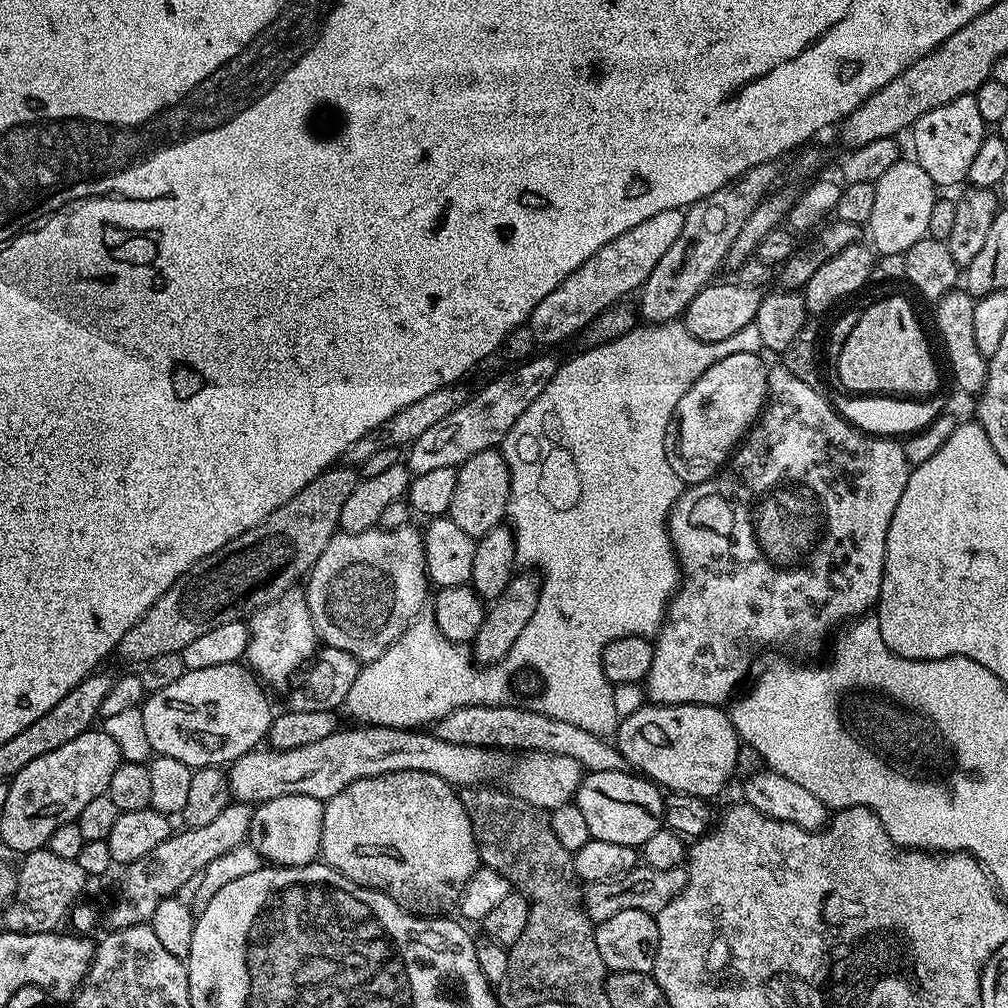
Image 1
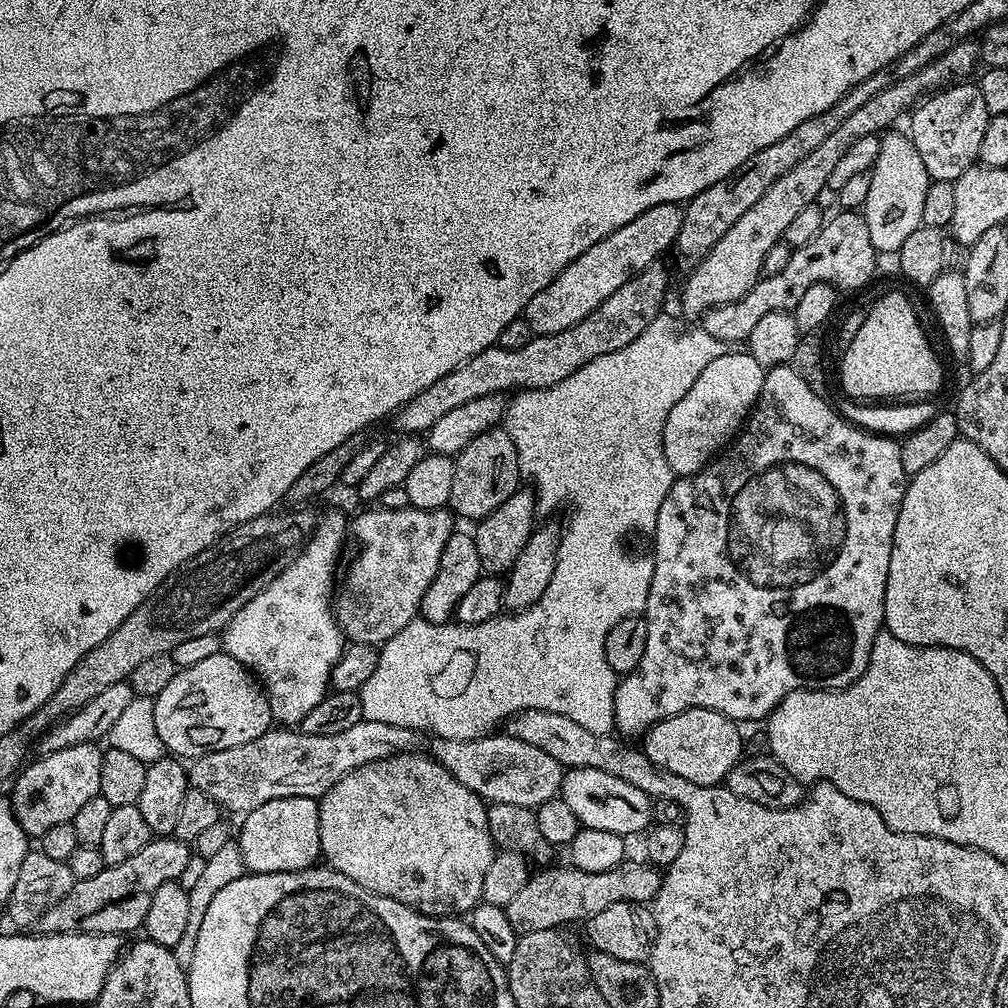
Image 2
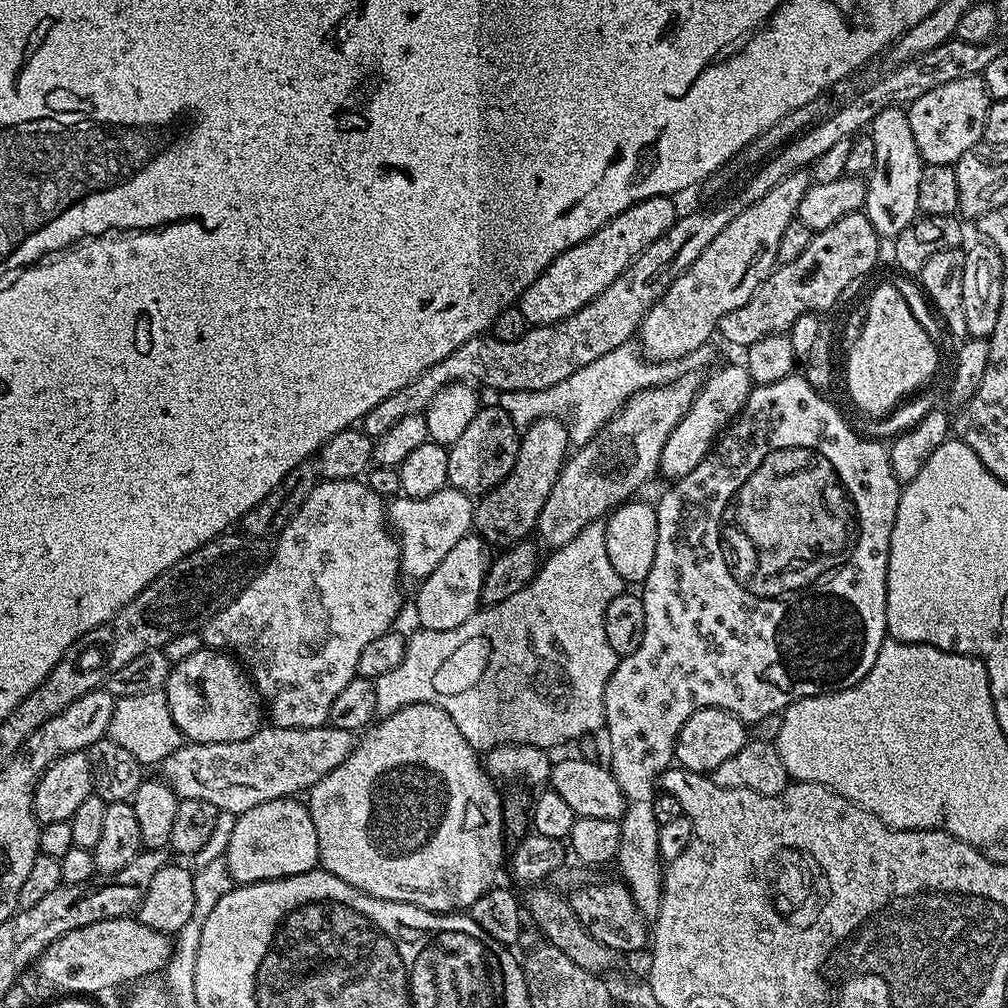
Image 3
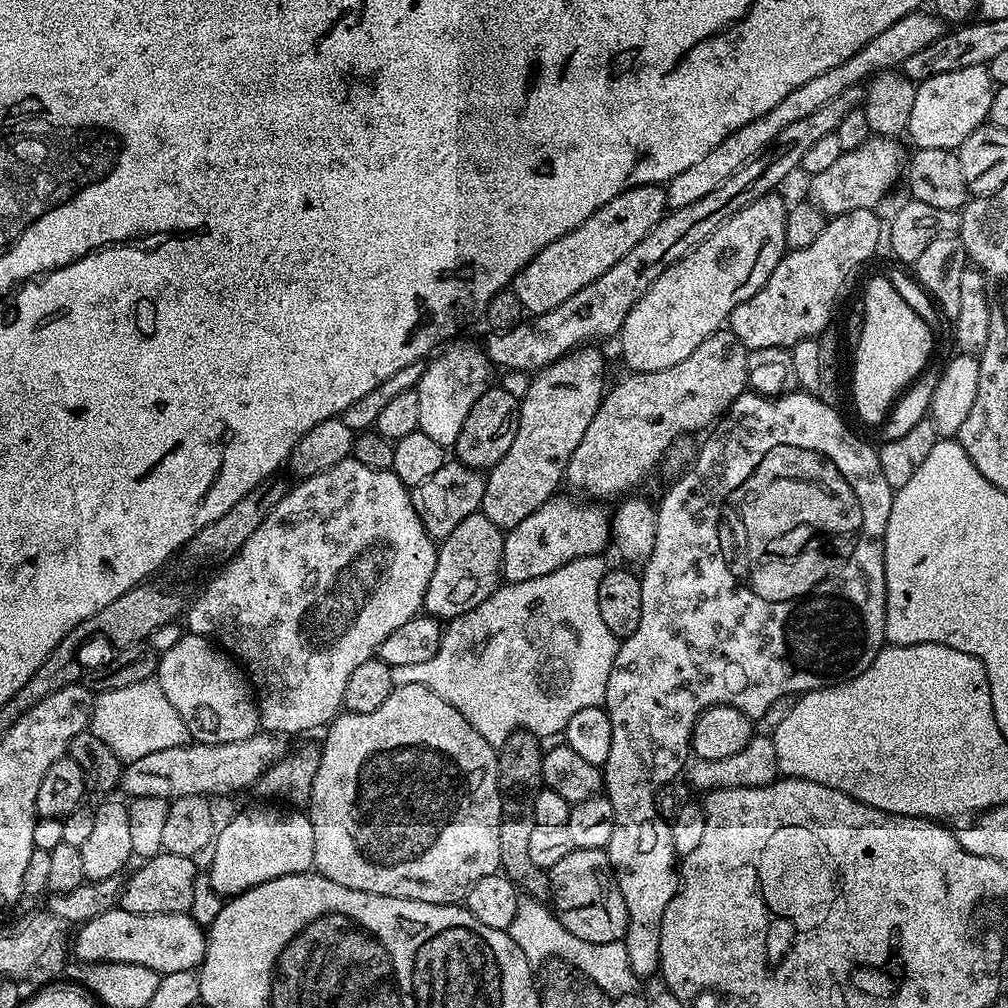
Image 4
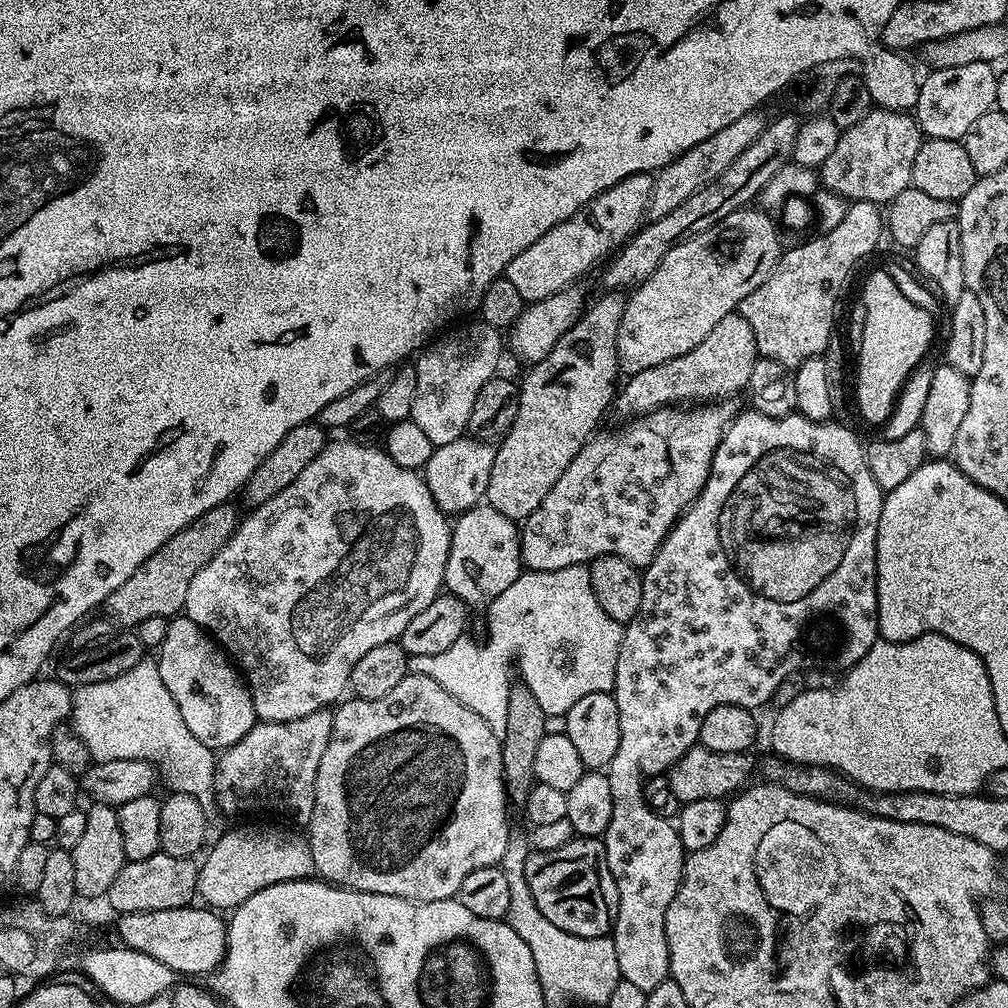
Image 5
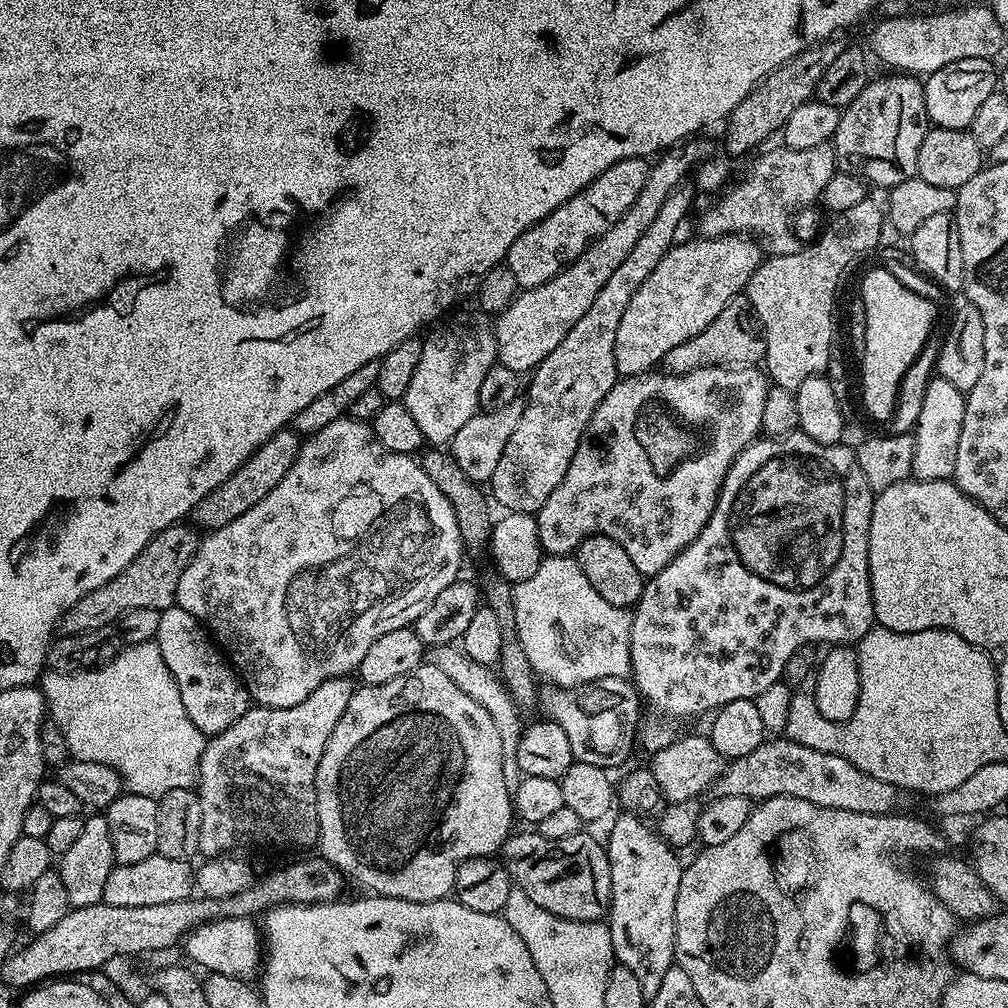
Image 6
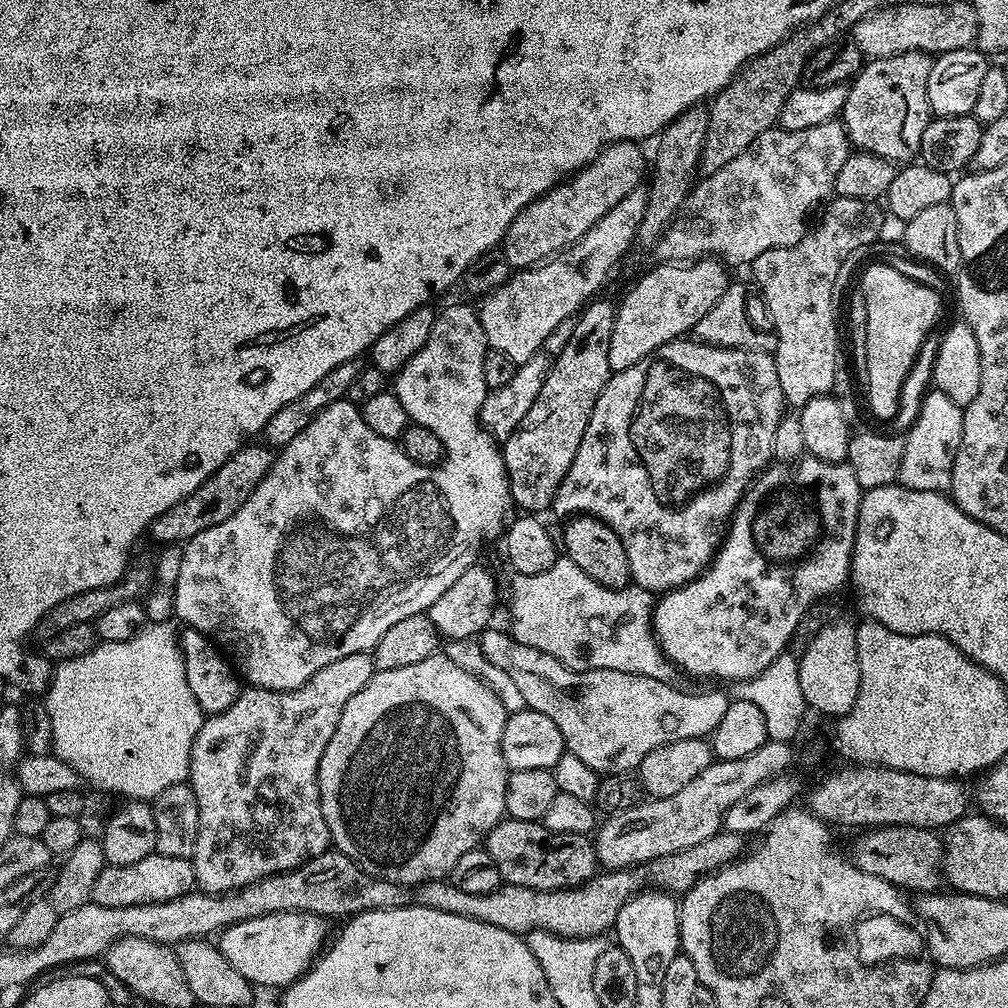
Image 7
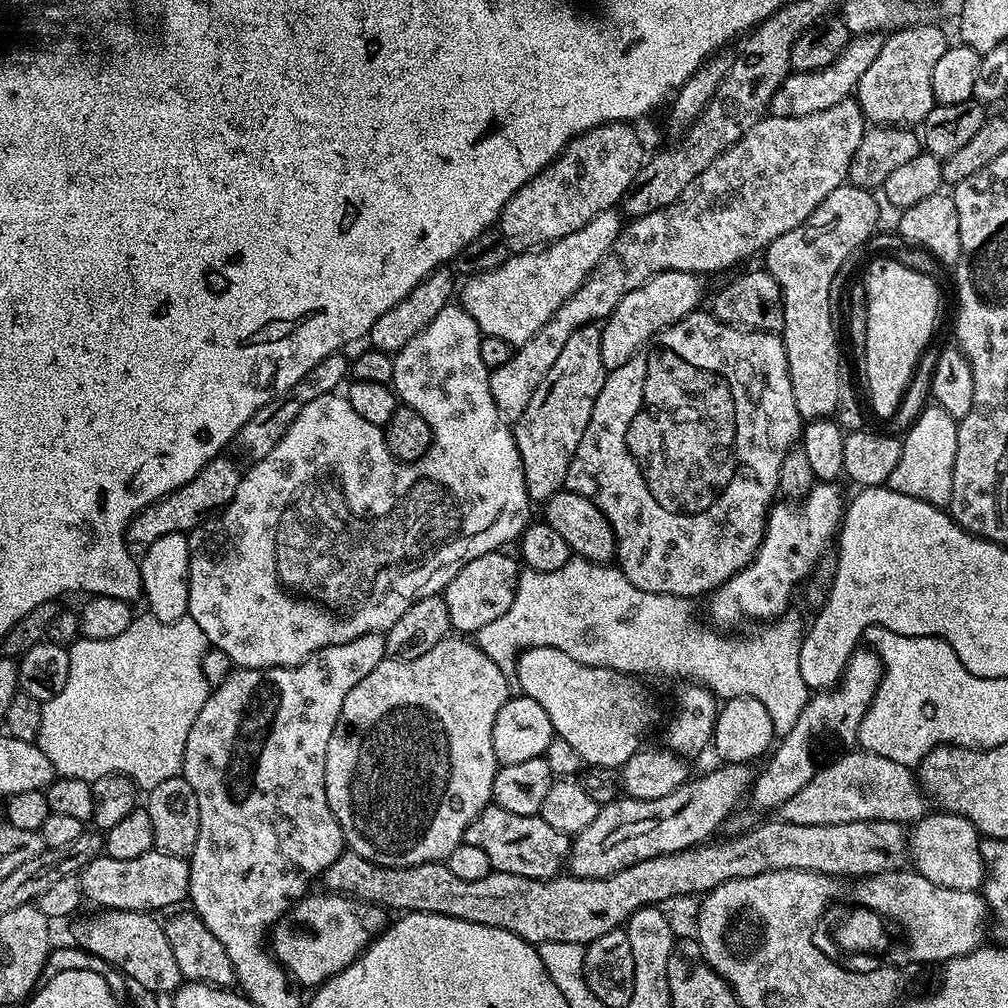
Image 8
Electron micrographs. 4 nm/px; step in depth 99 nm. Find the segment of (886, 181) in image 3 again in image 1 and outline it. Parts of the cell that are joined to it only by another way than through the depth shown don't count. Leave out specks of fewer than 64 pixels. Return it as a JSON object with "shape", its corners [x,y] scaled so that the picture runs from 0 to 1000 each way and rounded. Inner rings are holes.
{"shape":[[[894,157],[869,179],[867,188],[867,209],[863,212],[859,226],[865,229],[863,242],[873,254],[881,252],[897,252],[907,244],[907,240],[921,234],[923,224],[923,208],[927,208],[931,197],[928,181],[915,169],[908,158]]]}

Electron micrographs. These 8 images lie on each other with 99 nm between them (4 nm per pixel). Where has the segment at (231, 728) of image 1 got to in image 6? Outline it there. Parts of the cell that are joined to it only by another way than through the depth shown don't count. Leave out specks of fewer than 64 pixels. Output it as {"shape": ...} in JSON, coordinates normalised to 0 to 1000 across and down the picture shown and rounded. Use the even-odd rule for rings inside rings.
{"shape":[[[174,601],[162,603],[157,613],[154,637],[161,645],[161,654],[165,656],[165,661],[169,661],[169,669],[173,669],[173,677],[177,677],[177,688],[181,688],[181,700],[185,700],[185,708],[188,708],[188,716],[192,716],[192,720],[196,720],[196,724],[201,726],[203,731],[213,730],[226,723],[248,701],[250,693],[242,676],[221,644],[212,638],[206,624],[192,613],[192,609]]]}

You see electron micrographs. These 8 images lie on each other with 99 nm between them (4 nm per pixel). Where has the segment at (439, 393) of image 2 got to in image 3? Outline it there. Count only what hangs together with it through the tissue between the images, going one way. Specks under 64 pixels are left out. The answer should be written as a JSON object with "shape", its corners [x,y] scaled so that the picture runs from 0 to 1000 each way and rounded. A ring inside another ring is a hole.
{"shape":[[[945,38],[935,42],[933,46],[928,46],[927,50],[907,58],[906,61],[899,62],[893,67],[881,69],[874,79],[867,80],[858,91],[851,92],[846,99],[839,100],[826,115],[821,113],[810,119],[805,126],[786,136],[769,154],[755,162],[749,168],[751,171],[739,181],[738,188],[734,190],[734,200],[726,198],[723,202],[714,202],[711,206],[700,207],[699,210],[683,210],[680,214],[678,211],[669,220],[669,224],[665,224],[665,228],[661,228],[661,232],[657,232],[657,236],[645,240],[645,244],[641,244],[641,248],[637,248],[637,252],[633,252],[633,256],[629,256],[625,260],[625,264],[621,268],[617,268],[617,272],[613,272],[613,276],[609,276],[609,280],[605,280],[605,284],[601,284],[601,288],[597,288],[597,292],[593,292],[593,296],[581,300],[581,304],[577,304],[577,308],[573,308],[549,321],[533,321],[525,324],[524,329],[518,331],[518,335],[514,335],[510,339],[498,339],[490,336],[486,331],[477,331],[458,339],[458,343],[454,343],[445,353],[438,355],[438,359],[424,365],[418,373],[411,375],[411,379],[403,379],[403,383],[399,383],[399,387],[391,387],[391,391],[387,391],[387,395],[379,395],[379,399],[375,399],[375,403],[371,403],[371,407],[367,407],[361,413],[360,429],[372,435],[381,431],[387,423],[391,423],[399,415],[403,415],[407,411],[420,410],[431,395],[431,391],[435,391],[435,387],[438,387],[444,381],[453,379],[467,379],[472,383],[481,381],[482,384],[489,385],[489,390],[492,391],[533,389],[534,387],[542,387],[546,383],[554,383],[554,379],[565,375],[565,371],[577,367],[577,363],[585,363],[585,359],[593,359],[593,355],[597,355],[597,351],[605,351],[605,347],[613,347],[613,343],[624,340],[634,330],[635,320],[639,318],[644,308],[657,296],[657,292],[661,292],[664,284],[687,263],[688,256],[692,256],[692,252],[696,252],[696,248],[700,248],[700,244],[704,244],[704,240],[708,240],[708,236],[712,236],[712,232],[716,232],[716,228],[720,228],[720,224],[733,212],[735,206],[742,206],[748,200],[752,200],[752,196],[764,192],[764,188],[768,188],[768,185],[772,185],[776,181],[776,177],[801,168],[812,157],[815,157],[815,153],[819,153],[819,149],[823,149],[829,142],[845,139],[854,134],[858,128],[865,124],[867,117],[875,109],[905,103],[911,97],[915,97],[915,93],[920,93],[921,90],[928,89],[931,85],[938,85],[938,81],[950,81],[950,77],[973,74],[990,53],[990,48],[986,45],[987,43],[984,42],[967,44]]]}

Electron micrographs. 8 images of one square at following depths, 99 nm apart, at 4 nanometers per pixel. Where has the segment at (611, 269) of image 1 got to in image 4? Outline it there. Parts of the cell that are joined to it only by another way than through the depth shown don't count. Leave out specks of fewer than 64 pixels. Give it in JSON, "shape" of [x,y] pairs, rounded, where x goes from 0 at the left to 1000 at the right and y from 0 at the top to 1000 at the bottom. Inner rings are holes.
{"shape":[[[638,183],[632,187],[622,187],[617,192],[605,196],[601,204],[589,208],[577,224],[558,232],[546,244],[542,244],[521,266],[508,277],[506,288],[514,292],[521,311],[537,313],[550,304],[558,304],[562,296],[573,292],[577,284],[585,284],[589,276],[597,276],[613,256],[625,252],[645,228],[664,209],[663,191],[654,183]]]}

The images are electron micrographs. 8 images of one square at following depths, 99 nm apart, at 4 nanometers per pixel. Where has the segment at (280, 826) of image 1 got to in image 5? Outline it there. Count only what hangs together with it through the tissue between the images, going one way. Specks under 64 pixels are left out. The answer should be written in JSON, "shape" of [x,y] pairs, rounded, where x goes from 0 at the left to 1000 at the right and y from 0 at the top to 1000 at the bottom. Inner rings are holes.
{"shape":[[[230,821],[227,825],[222,825],[218,830],[215,831],[214,834],[211,832],[209,834],[208,840],[201,846],[202,854],[199,852],[197,854],[196,860],[198,866],[196,867],[196,875],[194,876],[194,884],[196,886],[197,892],[201,894],[205,900],[211,903],[223,903],[222,901],[226,901],[225,903],[233,903],[236,898],[240,895],[244,895],[244,891],[248,891],[252,887],[256,887],[256,883],[264,883],[264,879],[272,879],[276,875],[288,875],[289,873],[305,873],[307,871],[313,870],[314,868],[313,860],[312,859],[312,851],[310,850],[310,844],[308,843],[308,839],[306,838],[305,828],[296,826],[294,823],[286,823],[290,825],[281,825],[278,821]]]}

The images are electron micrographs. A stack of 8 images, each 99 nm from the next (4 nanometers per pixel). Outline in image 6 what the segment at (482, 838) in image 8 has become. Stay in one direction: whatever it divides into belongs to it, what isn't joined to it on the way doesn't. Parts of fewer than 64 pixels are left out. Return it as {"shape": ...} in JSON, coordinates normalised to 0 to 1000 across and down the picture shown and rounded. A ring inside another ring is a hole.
{"shape":[[[534,823],[509,824],[500,834],[498,856],[508,868],[508,876],[522,883],[526,895],[554,907],[554,911],[585,915],[595,913],[607,891],[603,842],[576,823],[565,831],[542,831]]]}

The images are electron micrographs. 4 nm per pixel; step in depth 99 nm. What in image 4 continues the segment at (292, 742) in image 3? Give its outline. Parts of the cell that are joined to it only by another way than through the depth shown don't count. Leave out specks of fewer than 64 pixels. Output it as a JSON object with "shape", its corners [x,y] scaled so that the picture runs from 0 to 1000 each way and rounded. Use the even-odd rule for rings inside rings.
{"shape":[[[258,724],[242,735],[223,738],[188,736],[169,744],[157,744],[136,754],[126,755],[119,767],[118,785],[130,792],[161,792],[173,795],[182,790],[226,790],[229,786],[249,783],[258,769],[280,749],[277,729]]]}

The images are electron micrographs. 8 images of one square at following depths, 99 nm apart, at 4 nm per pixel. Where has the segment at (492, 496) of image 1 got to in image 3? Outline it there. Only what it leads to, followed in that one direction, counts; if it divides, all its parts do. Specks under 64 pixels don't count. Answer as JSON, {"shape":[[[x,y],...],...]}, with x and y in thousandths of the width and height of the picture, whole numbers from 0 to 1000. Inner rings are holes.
{"shape":[[[494,403],[476,404],[470,415],[466,415],[466,423],[462,423],[462,428],[454,434],[454,438],[444,444],[444,480],[469,494],[475,494],[497,480],[506,470],[506,466],[510,466],[517,432],[517,426],[513,425],[502,407]]]}

